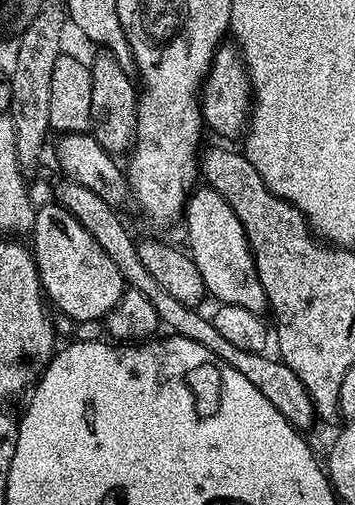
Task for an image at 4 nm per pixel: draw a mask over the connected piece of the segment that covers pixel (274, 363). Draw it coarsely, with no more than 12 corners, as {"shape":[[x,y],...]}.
{"shape":[[61,178],[55,202],[106,249],[161,324],[238,369],[290,425],[317,422],[298,373],[230,345],[150,277],[121,212]]}

